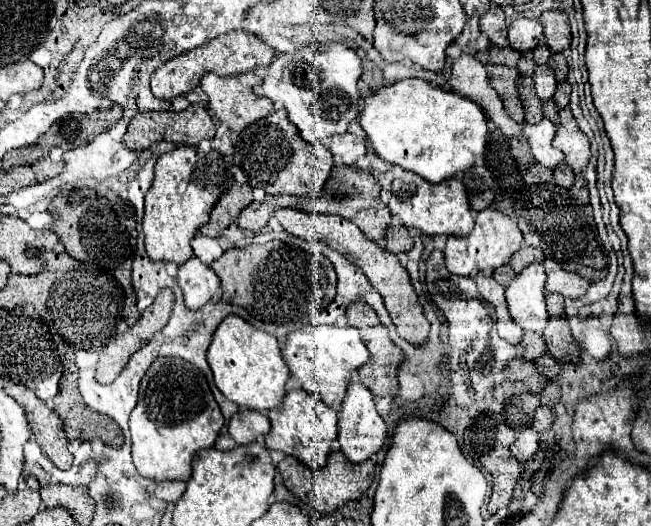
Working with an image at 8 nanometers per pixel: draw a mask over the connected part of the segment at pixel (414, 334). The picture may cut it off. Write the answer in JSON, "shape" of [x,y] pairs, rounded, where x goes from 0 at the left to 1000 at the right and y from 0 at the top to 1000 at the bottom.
{"shape":[[[429,397],[422,405],[422,413],[429,416],[429,424],[435,428],[435,435],[441,443],[447,443],[459,454],[469,454],[469,458],[499,462],[508,473],[530,485],[542,504],[548,504],[564,523],[570,542],[585,557],[585,565],[591,568],[591,584],[594,584],[594,591],[598,591],[598,599],[601,599],[601,606],[610,622],[610,633],[619,644],[625,644],[631,656],[656,652],[656,644],[659,644],[659,610],[650,599],[650,584],[641,568],[641,557],[637,557],[637,549],[628,534],[625,515],[613,504],[607,485],[585,473],[579,462],[567,458],[545,424],[539,424],[527,413],[518,413],[518,409],[481,409],[481,405],[469,405],[469,401],[462,405],[462,401],[453,401],[453,397]]]}

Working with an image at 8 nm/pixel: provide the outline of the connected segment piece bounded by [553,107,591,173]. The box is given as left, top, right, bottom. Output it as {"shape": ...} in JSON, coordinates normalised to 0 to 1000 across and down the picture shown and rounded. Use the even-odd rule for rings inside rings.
{"shape":[[[874,203],[859,211],[859,241],[856,241],[856,257],[849,264],[849,279],[865,287],[871,314],[883,329],[892,329],[902,317],[905,298],[908,298],[905,264],[886,241],[886,230],[883,230],[883,222],[880,222]]]}

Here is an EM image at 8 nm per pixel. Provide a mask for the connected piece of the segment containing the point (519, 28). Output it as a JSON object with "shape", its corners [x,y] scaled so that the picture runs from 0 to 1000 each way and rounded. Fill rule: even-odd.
{"shape":[[[791,36],[782,48],[782,89],[803,101],[822,93],[834,78],[834,51],[828,36]]]}

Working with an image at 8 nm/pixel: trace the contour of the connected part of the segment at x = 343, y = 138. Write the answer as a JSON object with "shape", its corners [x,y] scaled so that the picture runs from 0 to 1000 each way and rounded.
{"shape":[[[530,253],[530,257],[512,257],[512,272],[508,272],[508,287],[512,295],[524,298],[530,314],[545,314],[548,302],[555,295],[561,295],[561,268]]]}

